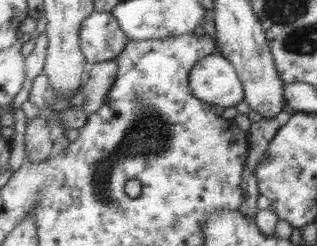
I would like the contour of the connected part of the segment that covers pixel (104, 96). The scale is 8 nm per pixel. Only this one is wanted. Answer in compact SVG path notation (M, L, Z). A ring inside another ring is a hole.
M116 59L93 64L89 79L81 90L83 111L86 115L95 113L108 102L109 92L117 79L119 64Z

